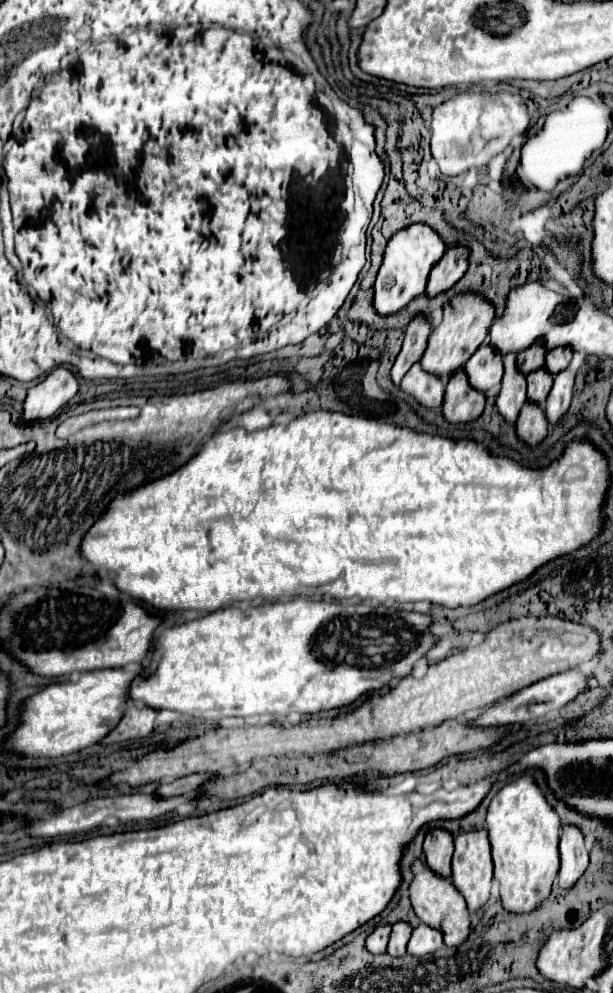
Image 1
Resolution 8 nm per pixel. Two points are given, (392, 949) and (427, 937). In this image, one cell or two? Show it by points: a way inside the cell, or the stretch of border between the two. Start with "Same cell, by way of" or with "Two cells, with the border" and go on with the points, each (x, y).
Two cells, with the border (406, 955), (406, 947), (409, 943), (409, 940), (411, 939), (411, 934), (413, 933), (414, 929)

